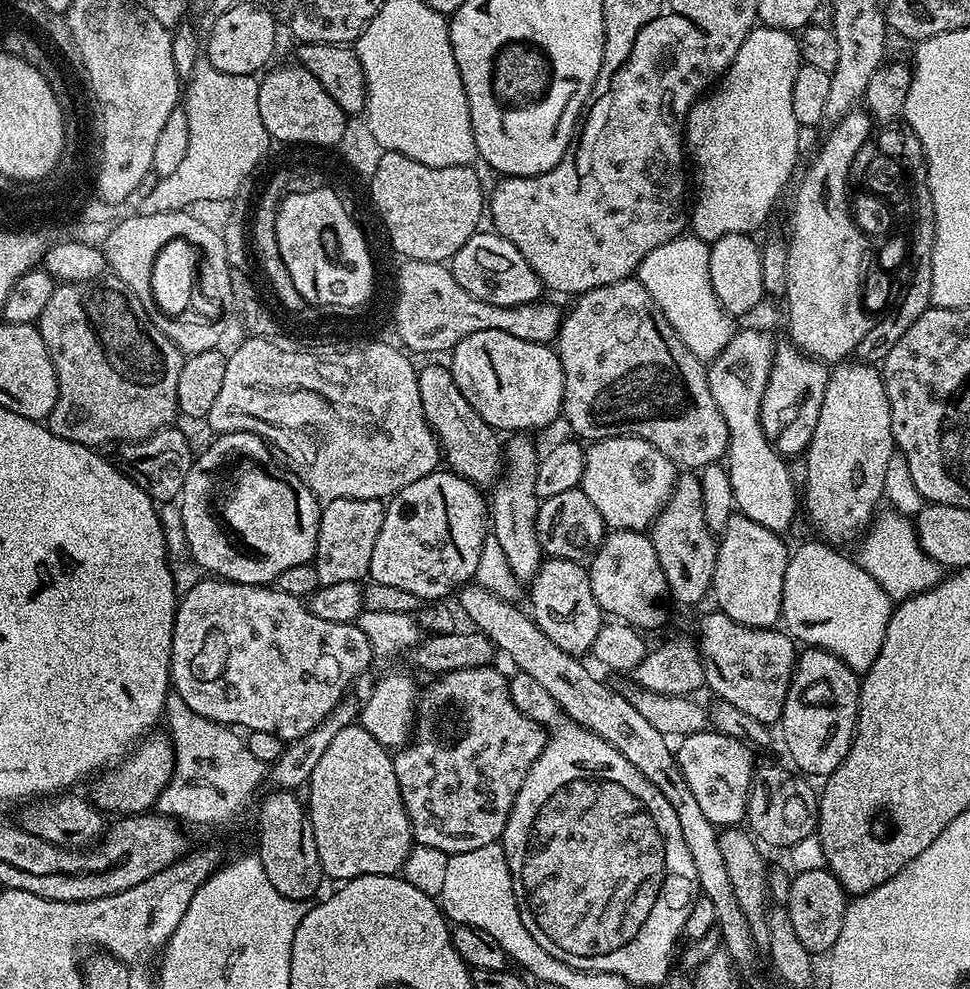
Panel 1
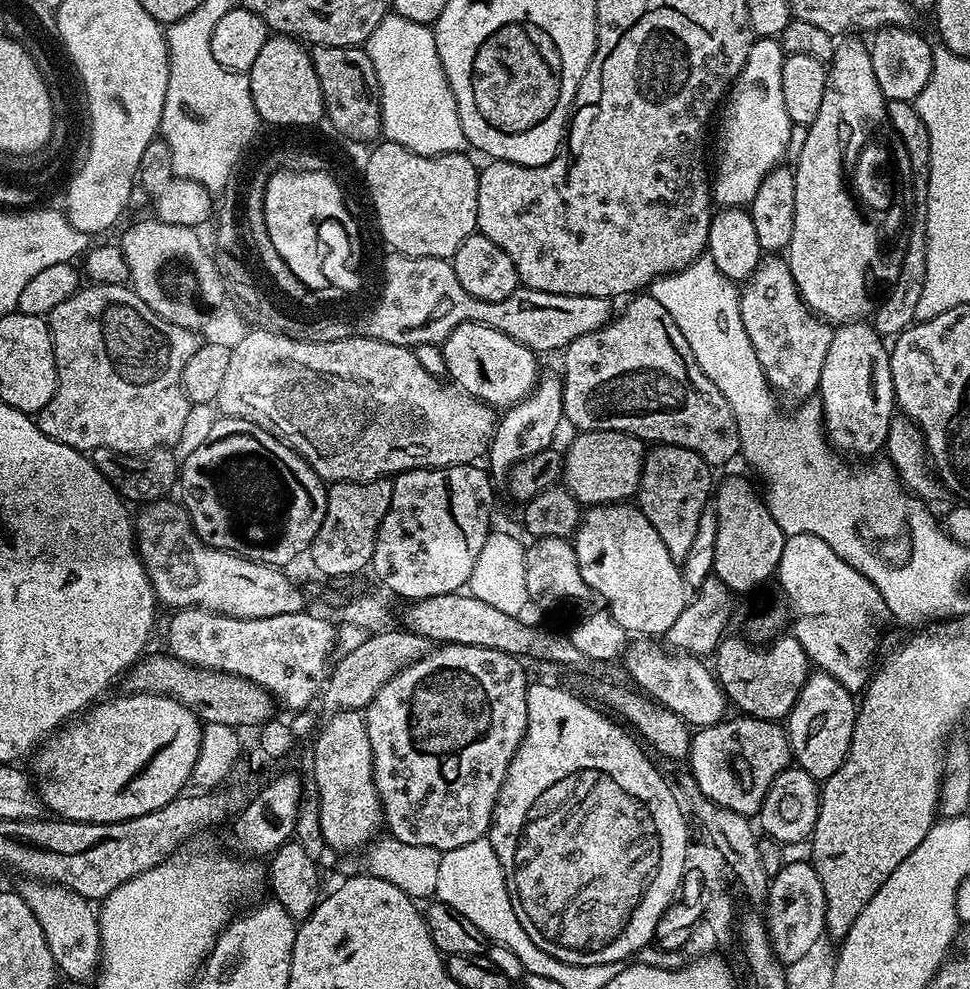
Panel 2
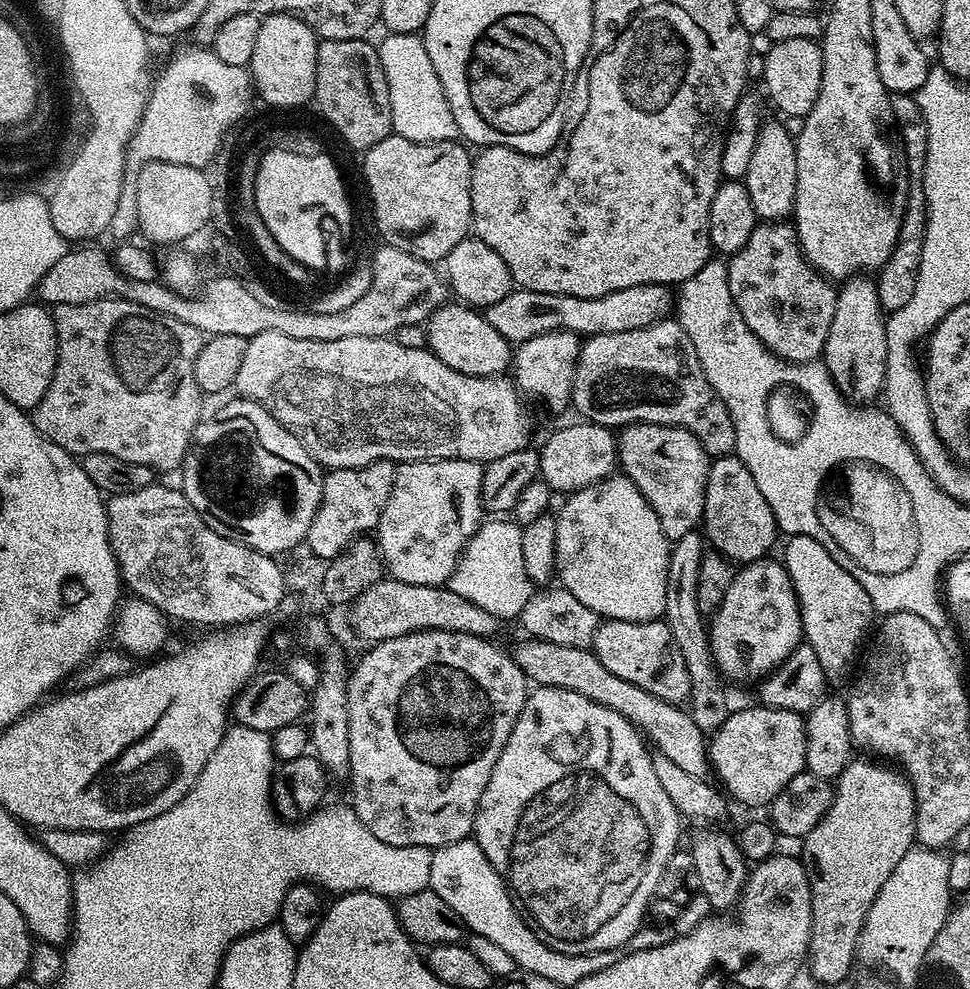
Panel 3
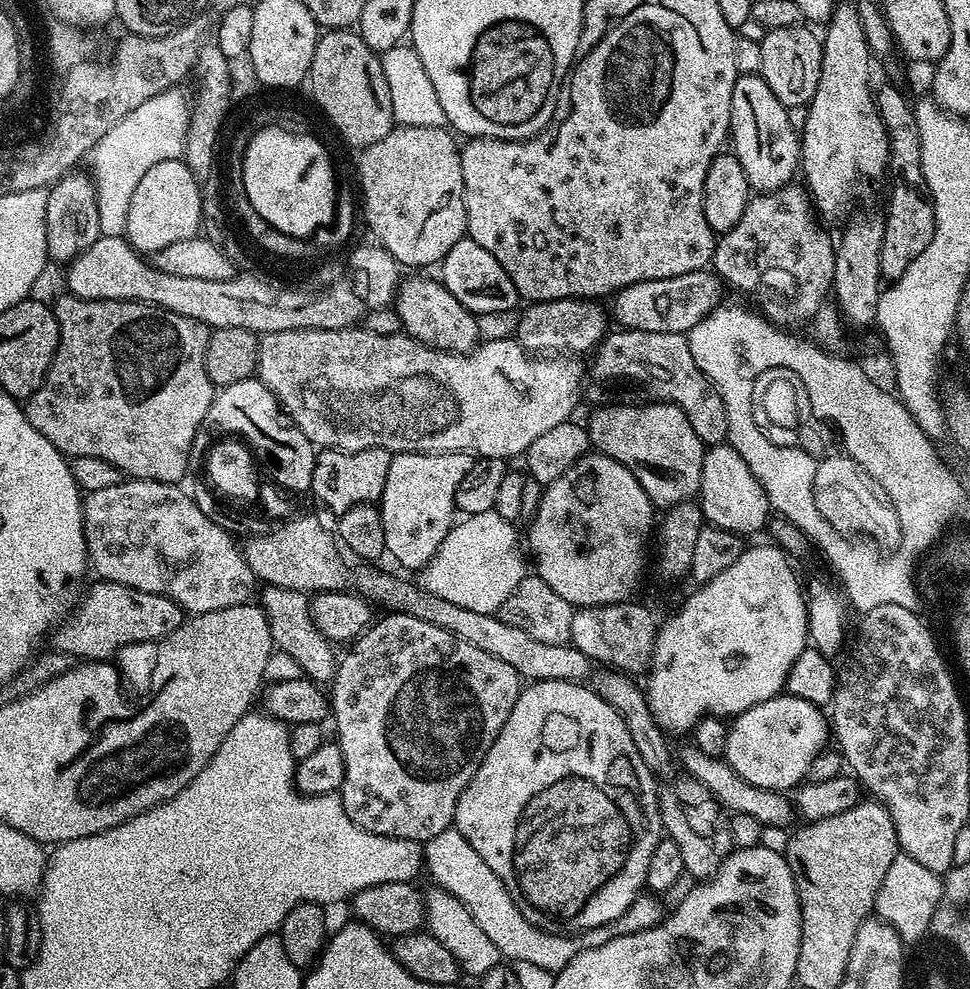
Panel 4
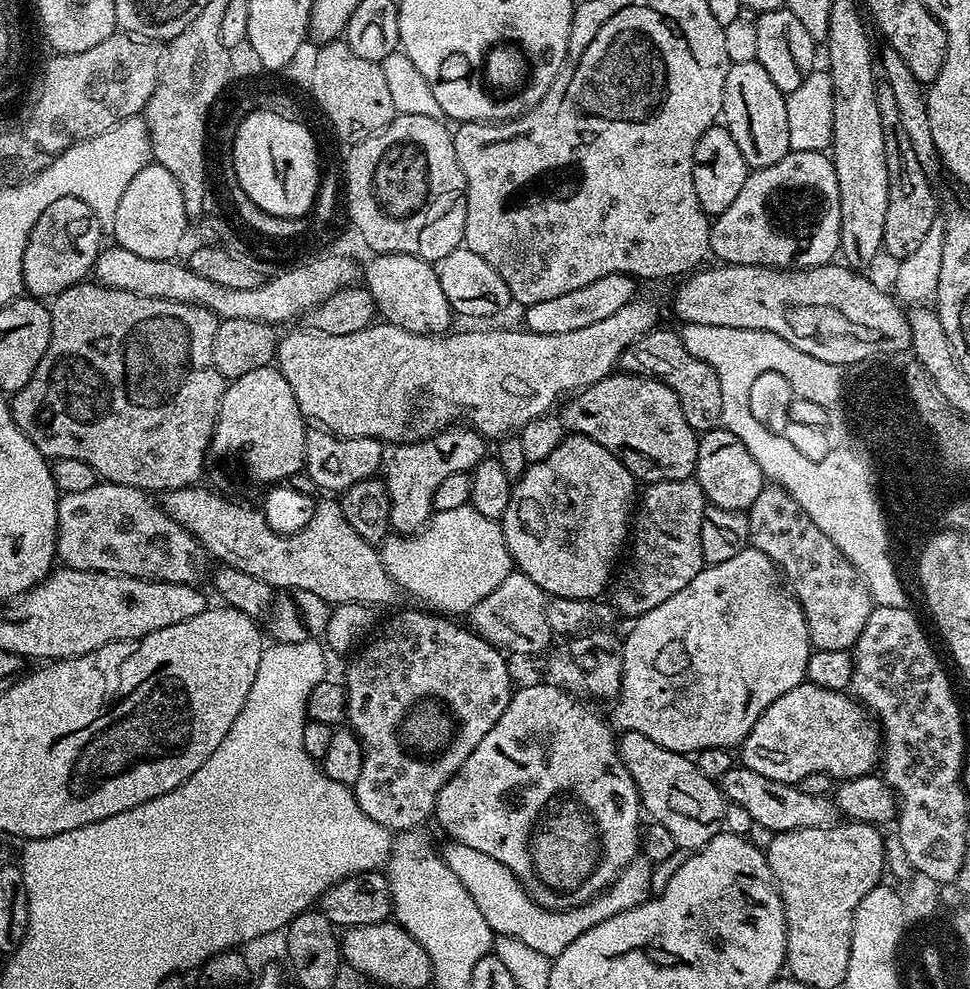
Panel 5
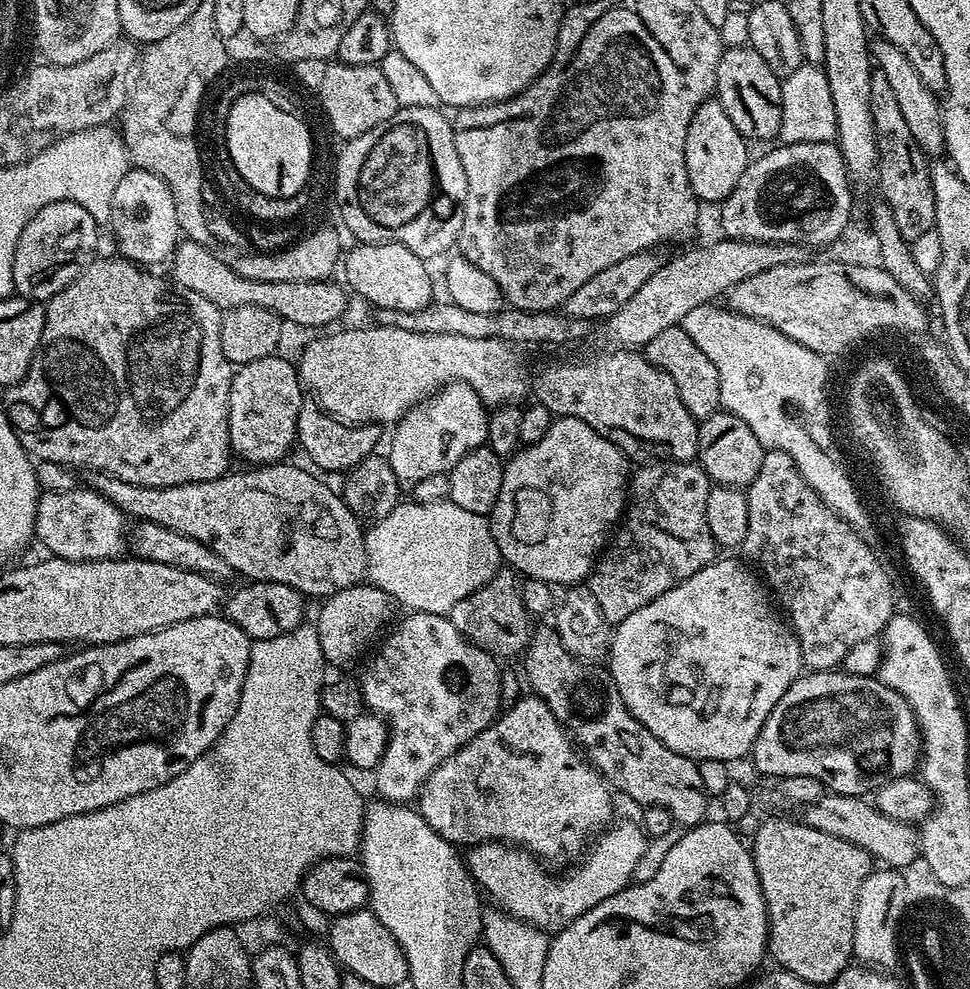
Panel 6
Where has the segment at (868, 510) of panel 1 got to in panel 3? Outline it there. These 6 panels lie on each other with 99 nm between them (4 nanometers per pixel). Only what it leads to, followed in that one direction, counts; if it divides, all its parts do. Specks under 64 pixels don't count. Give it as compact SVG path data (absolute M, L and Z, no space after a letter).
M857 274L841 283L836 293L834 322L830 322L830 334L822 353L822 363L832 375L836 388L845 400L868 406L884 390L886 374L886 326L885 313L880 307L876 281Z

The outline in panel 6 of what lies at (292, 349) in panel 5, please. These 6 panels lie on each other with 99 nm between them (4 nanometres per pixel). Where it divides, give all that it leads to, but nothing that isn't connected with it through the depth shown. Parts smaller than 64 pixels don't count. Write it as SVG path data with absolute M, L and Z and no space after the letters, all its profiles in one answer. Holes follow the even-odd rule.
M719 238L713 244L700 244L677 254L673 260L665 259L634 298L630 298L614 315L607 317L608 336L613 345L633 350L643 349L662 330L683 325L690 310L719 301L730 289L738 286L762 270L770 270L783 264L799 264L805 259L805 249L799 244L767 244L753 240L729 240ZM369 326L367 328L348 328L344 332L336 332L333 336L320 336L317 340L312 340L304 348L304 353L298 359L298 371L300 382L305 389L310 391L311 399L315 400L328 415L334 419L342 421L344 424L378 424L381 426L395 425L396 421L405 416L415 404L420 404L427 400L432 393L437 392L445 384L468 384L478 394L478 398L486 406L503 406L505 404L515 404L523 401L524 395L529 395L530 384L524 381L524 372L520 369L520 356L513 345L507 344L505 340L495 340L494 338L462 338L462 334L418 334L414 330L398 330L397 328L381 328L379 326Z

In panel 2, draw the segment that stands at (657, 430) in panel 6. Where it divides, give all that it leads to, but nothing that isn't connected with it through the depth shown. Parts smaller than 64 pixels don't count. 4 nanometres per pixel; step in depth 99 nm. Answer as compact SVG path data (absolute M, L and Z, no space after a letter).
M658 444L647 449L644 457L644 469L640 475L640 490L638 493L638 507L646 518L650 518L650 526L658 530L666 550L670 550L673 560L683 561L684 556L694 543L694 533L698 530L698 518L702 518L702 510L709 507L710 497L714 492L713 469L694 450L686 450L682 446L673 444Z

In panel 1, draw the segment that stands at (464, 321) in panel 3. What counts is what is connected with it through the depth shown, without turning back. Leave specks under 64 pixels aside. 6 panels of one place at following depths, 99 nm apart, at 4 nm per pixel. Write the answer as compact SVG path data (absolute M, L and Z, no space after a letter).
M478 330L478 334L462 338L452 349L450 367L466 402L501 433L528 434L533 431L531 428L544 428L561 415L564 375L555 347L526 342L502 330Z

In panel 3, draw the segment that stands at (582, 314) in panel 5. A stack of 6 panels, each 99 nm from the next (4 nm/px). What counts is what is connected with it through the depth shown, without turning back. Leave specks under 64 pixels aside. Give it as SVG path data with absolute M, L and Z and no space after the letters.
M547 332L515 345L514 383L517 389L529 401L541 400L552 412L567 409L572 402L572 383L581 343L581 337L574 332Z

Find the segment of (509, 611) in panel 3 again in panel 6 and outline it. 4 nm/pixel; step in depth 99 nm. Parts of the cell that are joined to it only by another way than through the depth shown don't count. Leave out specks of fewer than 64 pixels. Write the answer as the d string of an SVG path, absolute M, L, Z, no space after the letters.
M447 498L433 504L407 503L398 503L396 508L365 531L364 545L368 555L366 576L377 588L391 596L397 605L405 604L405 609L414 612L442 616L501 571L502 561L494 542L492 525L485 517L470 514L470 510L462 510L462 506L453 504Z

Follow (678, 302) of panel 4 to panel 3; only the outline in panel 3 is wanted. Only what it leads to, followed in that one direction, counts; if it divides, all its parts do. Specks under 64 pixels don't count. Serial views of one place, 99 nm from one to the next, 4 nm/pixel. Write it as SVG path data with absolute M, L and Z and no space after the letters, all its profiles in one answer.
M647 284L646 286L630 286L626 290L614 290L614 294L602 294L598 298L574 298L562 294L542 294L534 290L521 288L513 290L502 298L502 302L494 302L486 310L490 326L502 334L513 345L521 344L524 340L534 338L547 332L574 332L581 338L597 336L598 334L622 334L622 330L642 330L642 326L657 324L659 320L669 319L674 308L674 292L666 284Z

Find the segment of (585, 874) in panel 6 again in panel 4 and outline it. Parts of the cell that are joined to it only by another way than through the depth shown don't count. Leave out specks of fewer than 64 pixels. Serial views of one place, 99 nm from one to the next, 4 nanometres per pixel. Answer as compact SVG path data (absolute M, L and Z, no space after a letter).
M454 826L447 828L442 834L423 841L424 868L432 875L432 884L444 892L449 892L466 910L470 910L470 918L478 922L480 927L494 946L498 946L501 957L508 962L531 962L534 966L542 966L542 970L558 973L574 958L583 948L602 946L608 940L613 940L617 935L634 934L638 930L650 930L655 924L664 921L666 908L659 904L657 897L652 894L637 896L633 904L625 910L624 915L614 923L603 924L600 928L592 928L589 932L580 935L557 934L549 932L547 928L540 928L531 924L518 910L514 898L506 890L502 878L486 866L486 862L479 856L478 850L462 838L462 834Z

